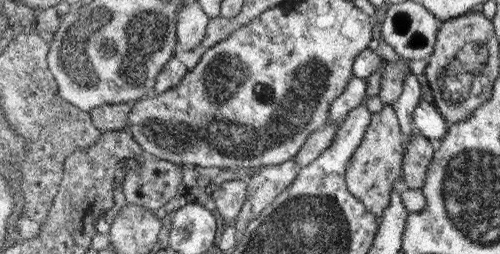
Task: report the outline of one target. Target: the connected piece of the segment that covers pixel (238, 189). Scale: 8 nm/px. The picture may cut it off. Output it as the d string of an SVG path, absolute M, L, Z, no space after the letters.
M247 180L223 182L213 190L211 198L215 202L215 212L221 216L225 226L229 228L237 226L237 216L243 208L245 194L247 194Z

